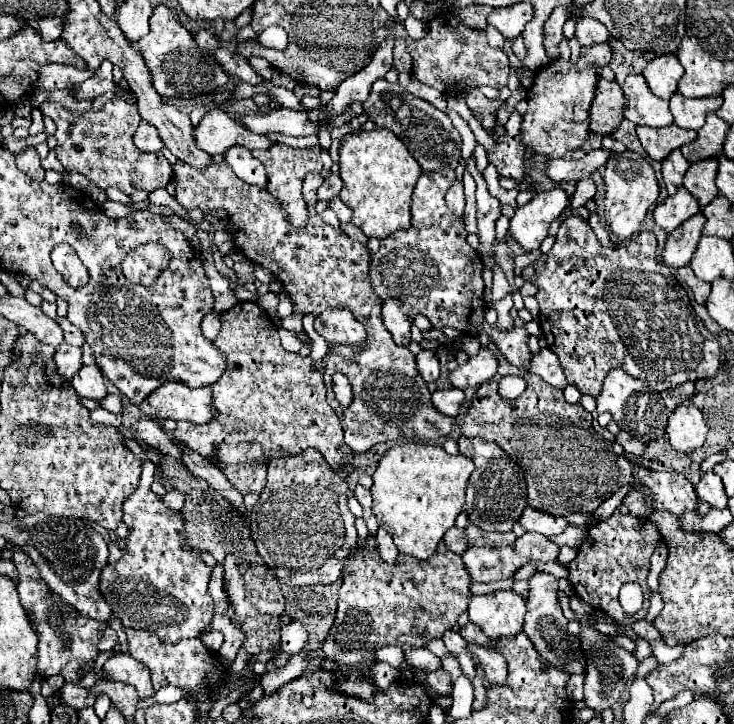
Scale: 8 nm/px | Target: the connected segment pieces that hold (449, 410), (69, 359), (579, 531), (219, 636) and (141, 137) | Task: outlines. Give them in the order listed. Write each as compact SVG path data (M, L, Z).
M458 388L432 392L432 404L444 416L456 416L458 410L460 410L460 406L462 406L462 402L464 402L464 392L458 390Z
M62 342L56 348L54 360L58 364L58 374L70 380L74 376L74 372L78 372L78 368L82 368L82 348L76 348L76 346Z
M568 526L562 534L548 536L548 539L554 542L554 544L556 544L559 548L566 545L571 548L578 549L587 536L587 531L582 528L577 526Z
M219 631L209 632L207 634L201 634L200 636L202 642L205 646L214 652L218 652L220 647L222 646L224 639L223 634Z
M140 122L136 134L134 134L134 146L140 150L140 152L158 152L164 148L164 142L160 140L158 136L158 130L148 124L148 122Z

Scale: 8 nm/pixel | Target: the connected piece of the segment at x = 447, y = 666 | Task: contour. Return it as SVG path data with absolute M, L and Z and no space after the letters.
M444 656L444 658L440 658L440 668L450 674L450 680L452 680L452 682L462 674L460 664L458 664L458 660L456 660L454 656Z

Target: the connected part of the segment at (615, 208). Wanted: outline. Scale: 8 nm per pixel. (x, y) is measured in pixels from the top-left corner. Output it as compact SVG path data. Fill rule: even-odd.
M632 150L618 152L610 156L610 160L606 162L604 186L606 186L606 196L604 196L606 224L622 240L636 236L640 232L640 224L648 208L658 200L658 182L654 176L654 168L648 164L648 160L644 160L640 154Z

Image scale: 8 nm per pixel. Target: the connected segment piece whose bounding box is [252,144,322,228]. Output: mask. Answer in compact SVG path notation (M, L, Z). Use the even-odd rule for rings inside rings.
M274 144L268 150L254 150L252 152L254 158L258 158L268 172L268 192L272 192L276 198L282 200L282 208L288 214L288 220L296 226L296 228L304 228L308 222L308 210L306 210L306 202L302 198L302 182L304 176L312 170L322 170L322 160L320 160L320 146L308 146L304 150L296 150L284 144Z

